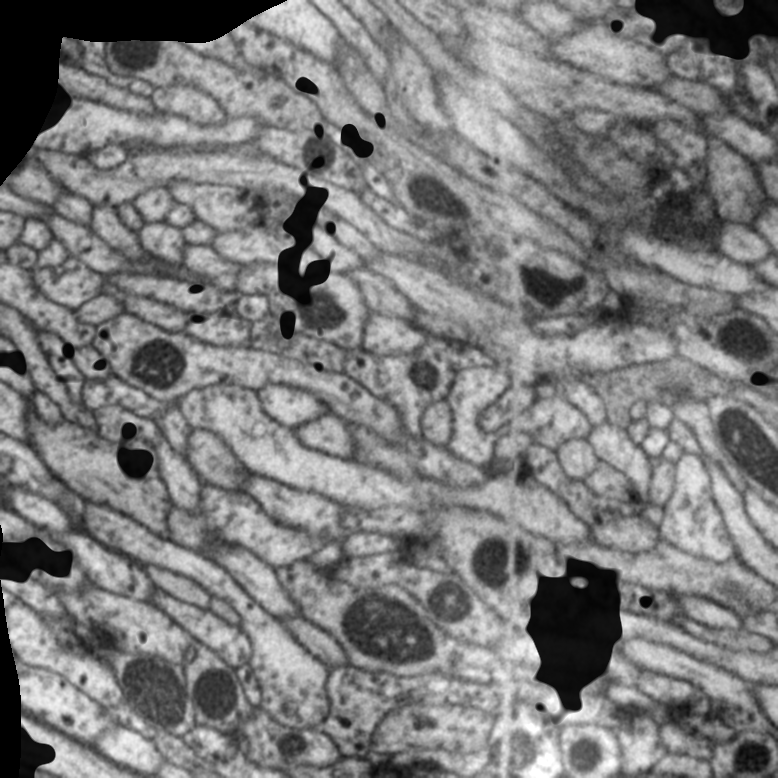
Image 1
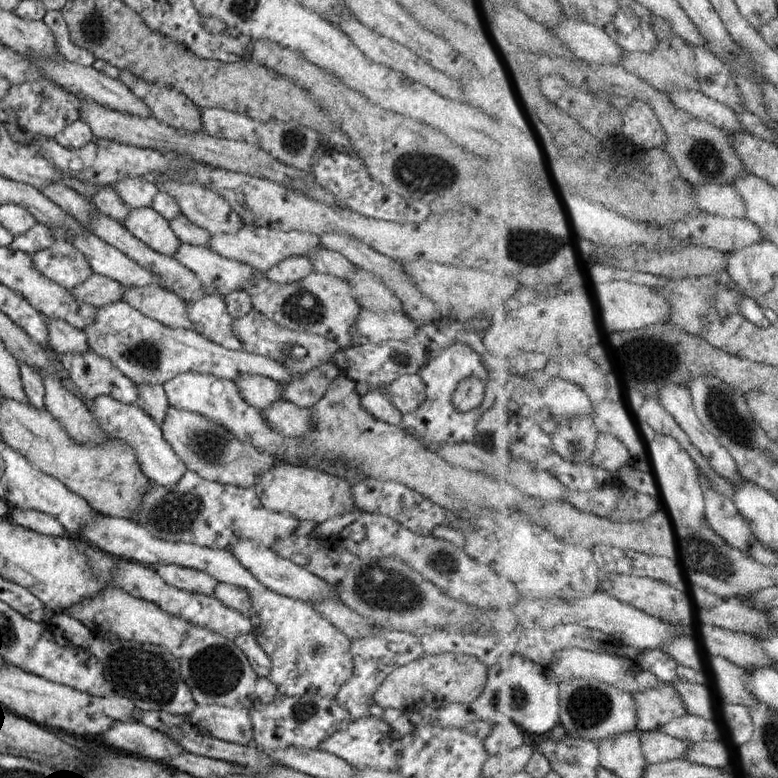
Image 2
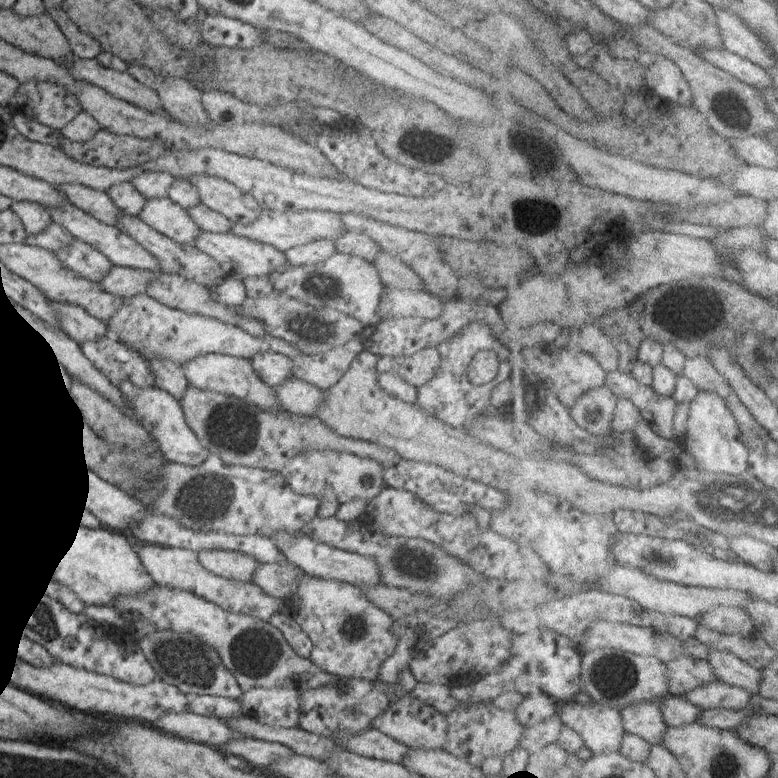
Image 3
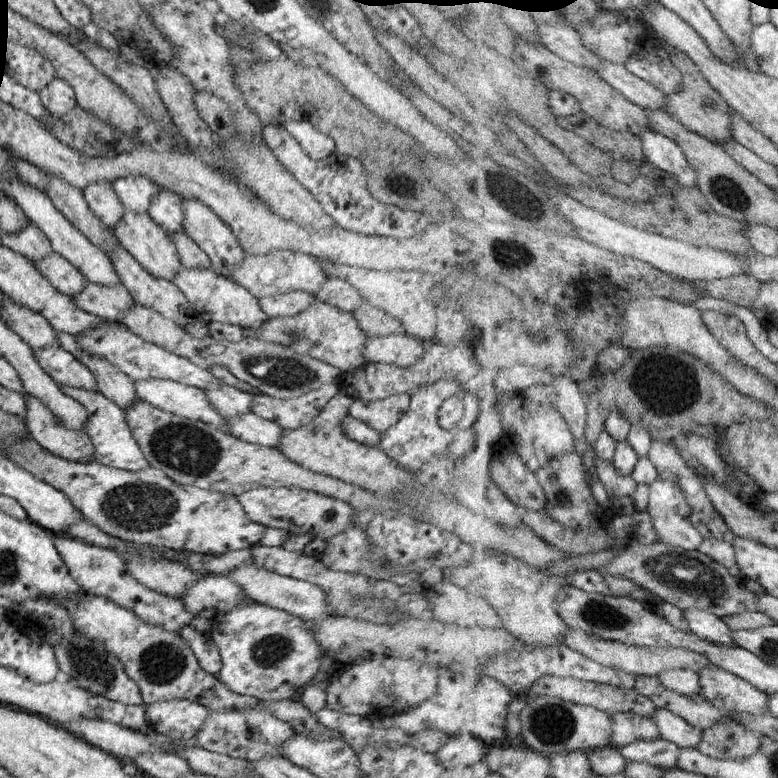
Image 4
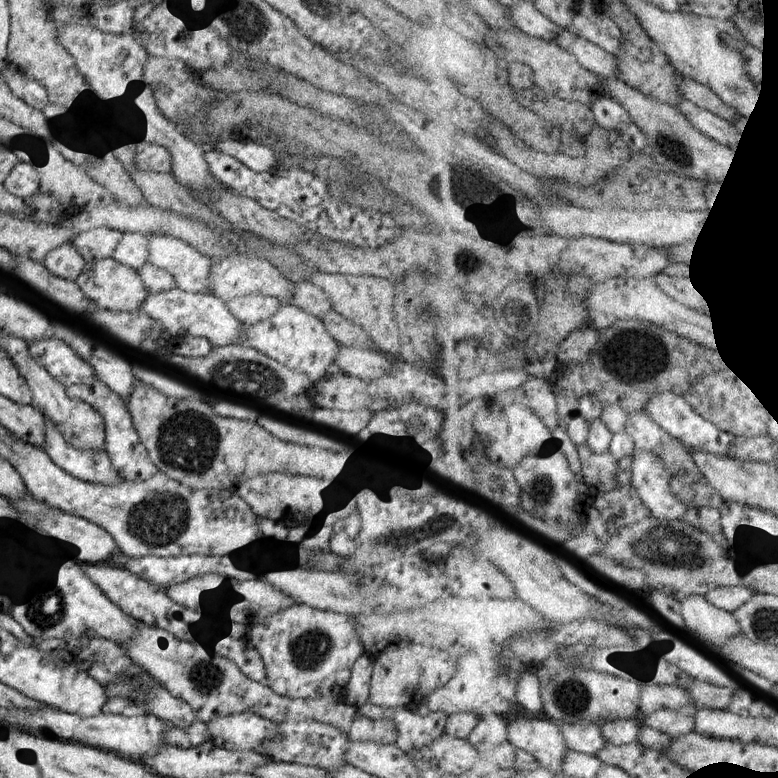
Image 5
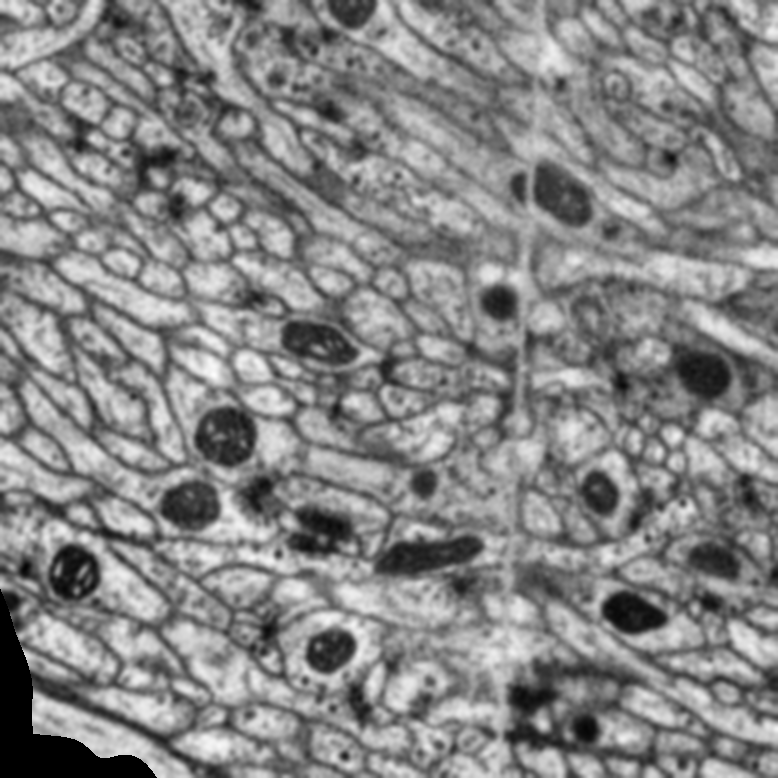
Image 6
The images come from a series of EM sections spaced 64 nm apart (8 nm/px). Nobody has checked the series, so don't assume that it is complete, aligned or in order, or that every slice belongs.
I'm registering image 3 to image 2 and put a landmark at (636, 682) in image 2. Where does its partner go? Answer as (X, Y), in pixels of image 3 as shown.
(660, 647)

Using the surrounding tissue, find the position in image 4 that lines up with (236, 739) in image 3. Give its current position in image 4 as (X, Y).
(131, 746)

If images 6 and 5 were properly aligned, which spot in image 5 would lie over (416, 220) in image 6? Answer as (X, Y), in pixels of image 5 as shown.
(335, 235)

